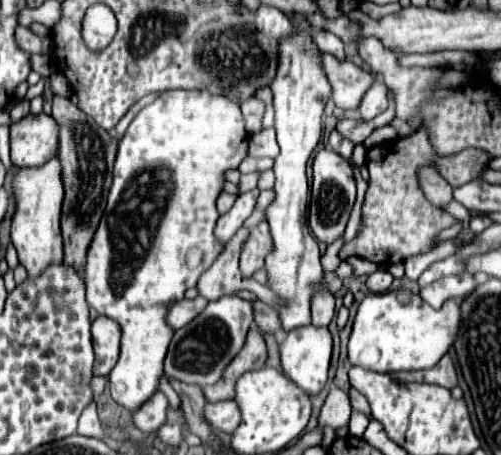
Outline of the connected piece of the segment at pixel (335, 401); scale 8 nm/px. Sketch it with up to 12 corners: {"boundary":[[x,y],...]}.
{"boundary":[[332,386],[320,410],[318,426],[348,426],[350,400]]}

